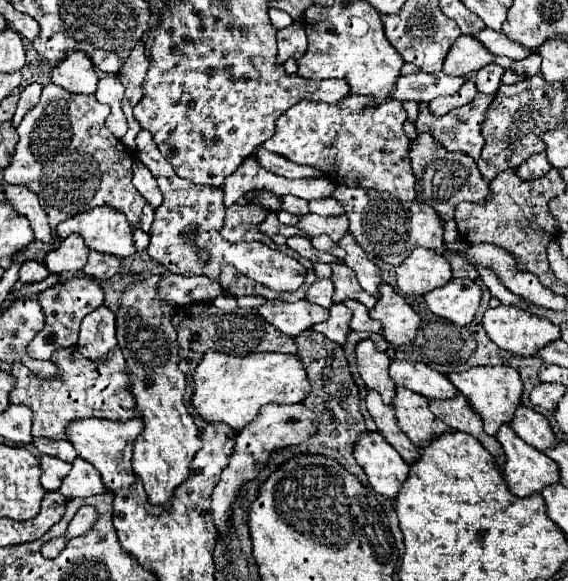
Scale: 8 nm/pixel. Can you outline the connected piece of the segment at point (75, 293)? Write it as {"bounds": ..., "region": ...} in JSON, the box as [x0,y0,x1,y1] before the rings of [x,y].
{"bounds":[27,277,103,361],"region":[[[71,277],[65,283],[57,283],[53,287],[45,289],[45,291],[41,291],[39,293],[39,303],[41,303],[43,313],[45,313],[45,327],[27,345],[27,353],[33,359],[43,361],[43,359],[51,359],[53,351],[57,351],[57,349],[77,345],[79,325],[81,325],[83,317],[103,305],[103,287],[101,287],[99,281],[89,279],[89,277]]]}

